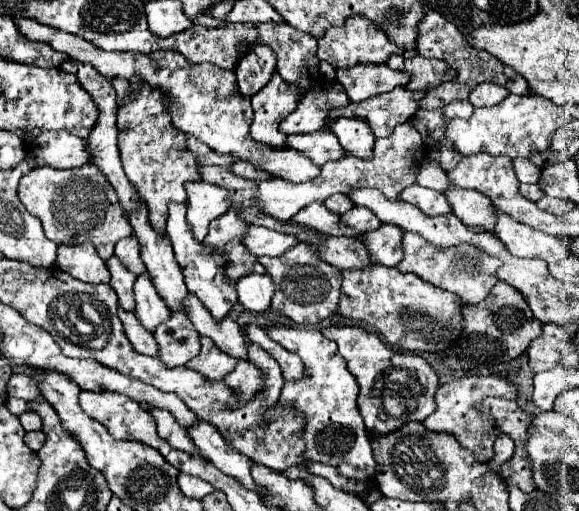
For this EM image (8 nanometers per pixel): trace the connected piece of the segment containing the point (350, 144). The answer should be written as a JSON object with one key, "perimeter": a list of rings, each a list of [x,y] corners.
{"perimeter":[[[336,119],[330,123],[330,131],[338,137],[342,149],[354,157],[370,159],[372,157],[372,145],[374,145],[374,133],[370,131],[368,123],[362,119]]]}

